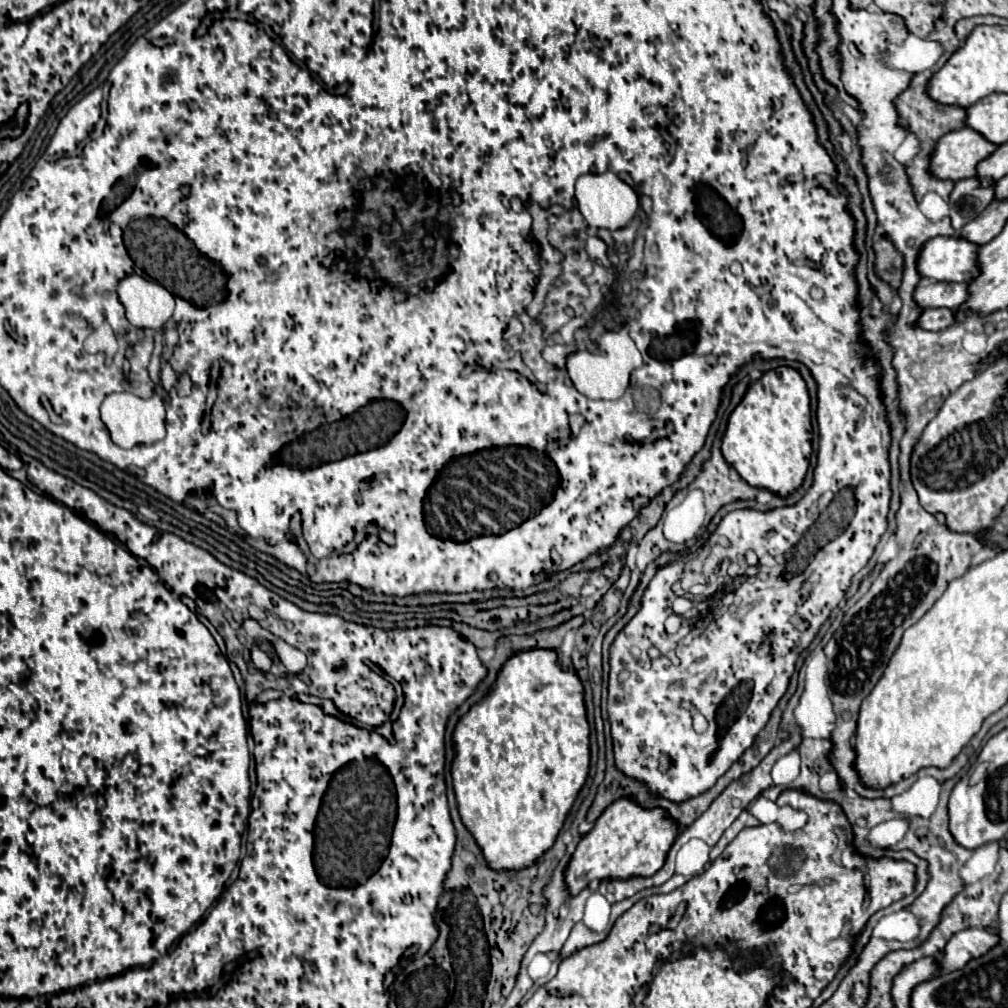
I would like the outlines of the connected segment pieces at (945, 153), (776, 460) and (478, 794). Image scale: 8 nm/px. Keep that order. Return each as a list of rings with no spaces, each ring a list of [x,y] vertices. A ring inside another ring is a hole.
[[[964,127],[960,131],[952,131],[944,135],[938,145],[936,153],[930,163],[932,175],[938,179],[960,181],[976,175],[978,161],[984,161],[994,153],[998,145],[986,141],[978,131]]]
[[[778,367],[752,383],[742,403],[732,411],[722,439],[722,455],[746,483],[768,489],[778,497],[788,497],[806,479],[812,455],[810,441],[812,425],[806,383],[798,371]]]
[[[536,649],[536,651],[524,651],[514,655],[512,659],[506,661],[504,669],[500,671],[496,685],[490,695],[486,695],[478,705],[474,705],[456,725],[454,729],[454,745],[456,745],[456,759],[452,763],[452,779],[454,779],[454,791],[456,791],[456,801],[458,801],[458,811],[462,817],[462,823],[466,829],[470,829],[472,837],[478,841],[478,847],[482,849],[482,855],[486,857],[486,863],[490,869],[528,869],[546,853],[552,849],[580,789],[586,783],[588,771],[590,771],[590,743],[588,743],[588,721],[586,721],[586,707],[584,707],[584,689],[580,679],[576,677],[574,671],[564,671],[558,653],[556,651],[546,651],[546,649]]]

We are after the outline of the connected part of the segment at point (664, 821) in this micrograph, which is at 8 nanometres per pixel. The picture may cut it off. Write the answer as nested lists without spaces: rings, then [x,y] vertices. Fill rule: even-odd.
[[[614,801],[594,823],[594,829],[582,837],[566,869],[566,883],[572,895],[580,893],[594,879],[630,879],[650,877],[666,863],[666,853],[676,841],[678,823],[670,821],[662,807],[642,809],[636,801]]]

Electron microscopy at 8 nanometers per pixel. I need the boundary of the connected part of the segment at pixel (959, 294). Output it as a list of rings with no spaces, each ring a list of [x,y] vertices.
[[[922,279],[914,291],[914,299],[920,307],[948,307],[958,309],[970,297],[966,283],[946,283],[946,281],[930,281]]]

